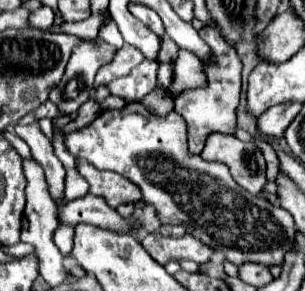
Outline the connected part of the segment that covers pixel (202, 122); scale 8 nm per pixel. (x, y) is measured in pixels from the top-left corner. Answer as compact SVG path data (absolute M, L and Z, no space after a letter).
M205 26L199 34L209 44L209 48L213 50L213 56L215 56L215 64L213 66L205 66L209 84L205 88L185 90L179 98L175 98L175 110L187 122L189 152L191 154L201 154L207 136L213 134L213 132L235 134L235 130L237 130L237 116L235 116L235 112L237 112L239 96L241 96L241 60L239 60L237 52L211 26Z

